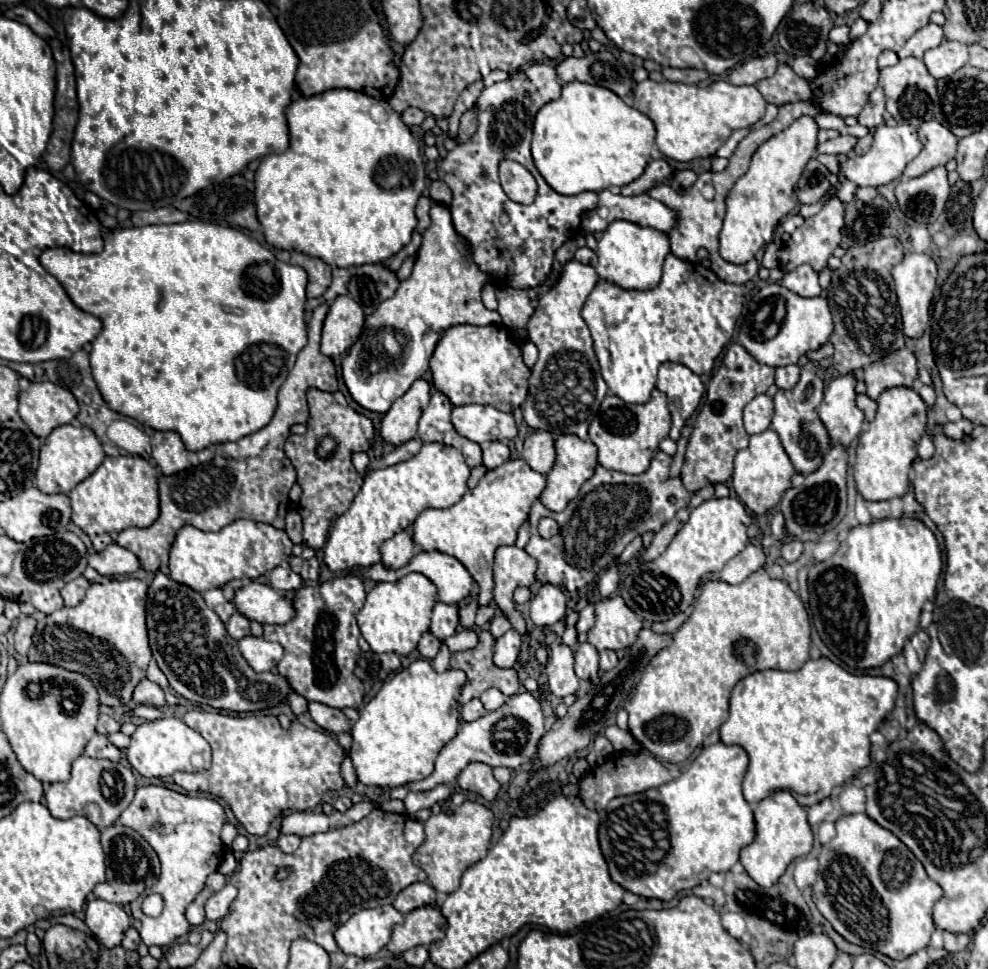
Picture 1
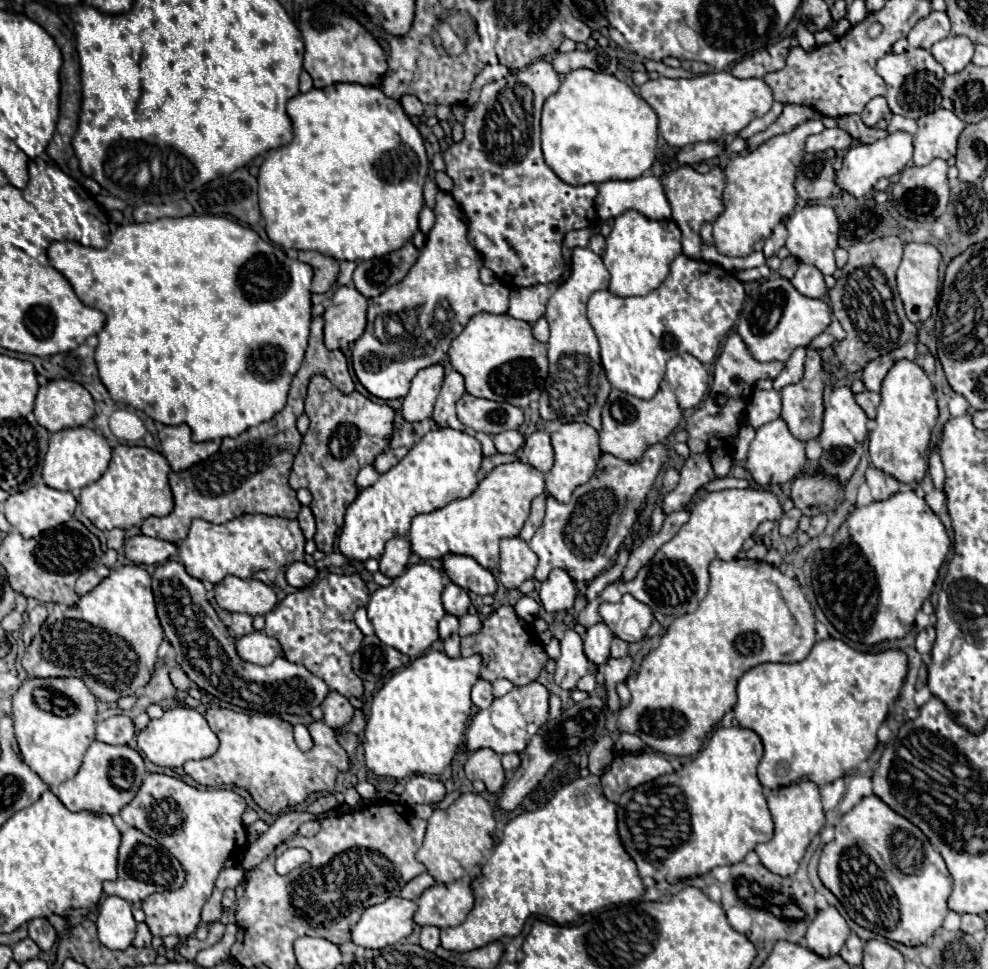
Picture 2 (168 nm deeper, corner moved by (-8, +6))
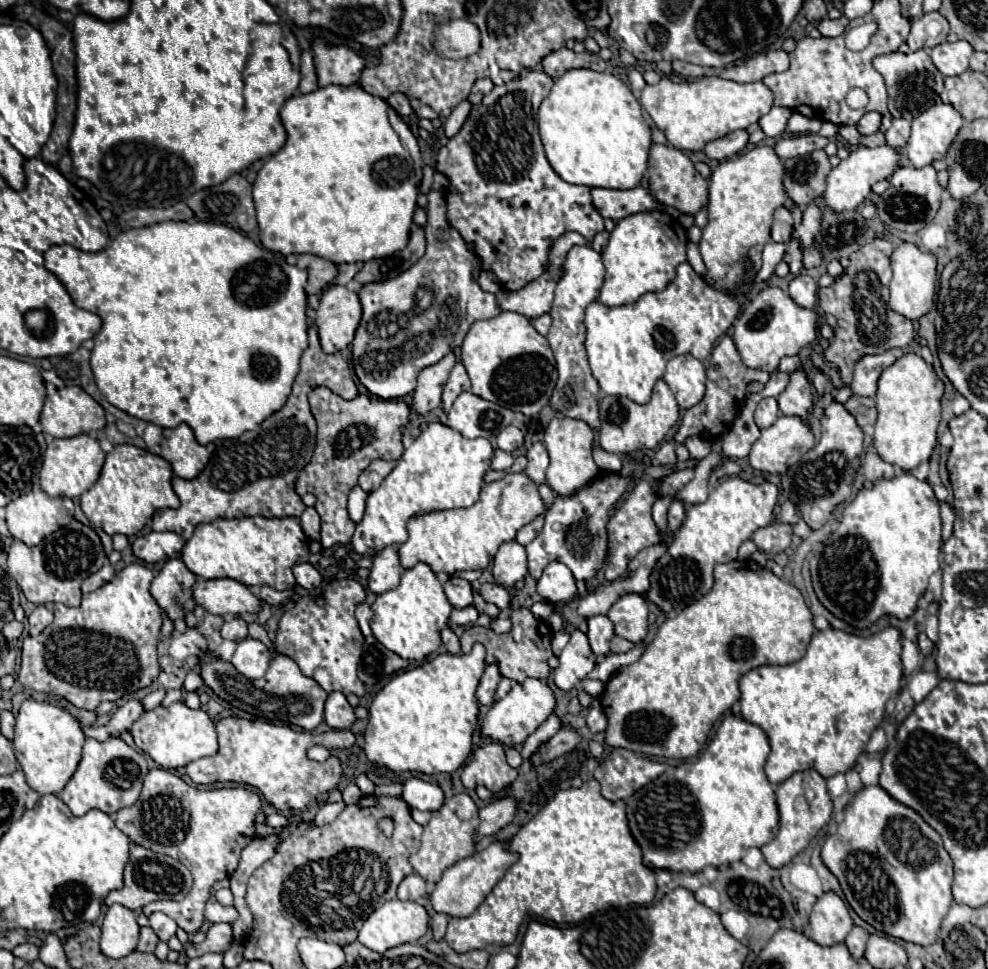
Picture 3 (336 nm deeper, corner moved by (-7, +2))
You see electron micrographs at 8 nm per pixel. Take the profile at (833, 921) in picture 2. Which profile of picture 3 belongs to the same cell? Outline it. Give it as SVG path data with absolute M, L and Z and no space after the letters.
M825 892L813 906L809 926L811 940L823 946L831 946L841 944L845 940L845 936L853 928L853 920L845 902L837 894Z

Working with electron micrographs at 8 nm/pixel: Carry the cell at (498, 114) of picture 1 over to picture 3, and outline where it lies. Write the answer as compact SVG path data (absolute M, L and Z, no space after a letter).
M529 70L517 80L495 86L477 106L473 106L461 132L437 154L435 170L449 178L445 196L449 224L481 258L483 270L493 272L505 290L519 290L539 278L547 270L551 244L565 232L579 232L587 240L593 240L593 236L603 230L603 218L591 204L589 188L561 180L545 158L537 128L537 110L551 88L553 78L537 70Z

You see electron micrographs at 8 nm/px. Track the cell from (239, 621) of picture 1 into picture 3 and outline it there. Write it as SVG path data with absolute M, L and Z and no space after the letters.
M233 616L233 618L227 618L223 628L221 628L221 636L223 638L229 638L229 640L235 640L235 642L241 642L247 638L247 622L239 616Z

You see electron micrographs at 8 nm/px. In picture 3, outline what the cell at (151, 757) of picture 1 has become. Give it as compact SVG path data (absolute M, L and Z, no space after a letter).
M175 702L169 708L155 708L143 712L133 724L131 736L135 746L151 756L161 768L181 768L193 760L213 756L217 752L217 734L213 720L203 710L191 710L183 702Z

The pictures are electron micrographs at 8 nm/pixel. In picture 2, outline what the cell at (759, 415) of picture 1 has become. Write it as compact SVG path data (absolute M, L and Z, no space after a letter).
M756 390L748 402L748 420L754 428L760 428L780 418L780 394L776 390Z

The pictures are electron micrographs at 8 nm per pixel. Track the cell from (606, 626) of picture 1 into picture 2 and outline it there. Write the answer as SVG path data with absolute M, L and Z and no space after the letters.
M624 594L616 604L600 604L598 608L602 620L612 628L614 636L626 642L640 642L652 624L652 610L638 602L632 594Z

